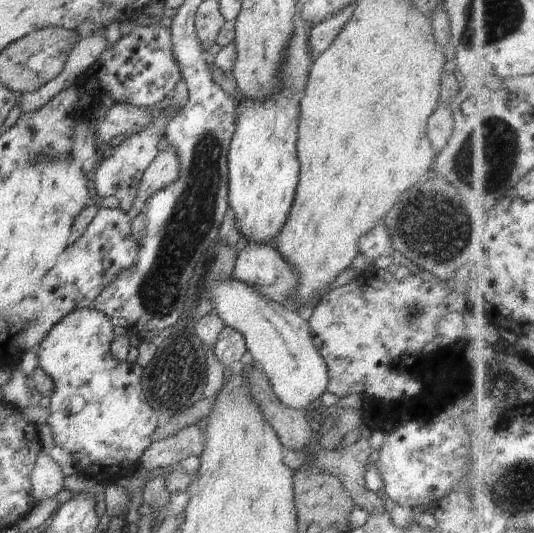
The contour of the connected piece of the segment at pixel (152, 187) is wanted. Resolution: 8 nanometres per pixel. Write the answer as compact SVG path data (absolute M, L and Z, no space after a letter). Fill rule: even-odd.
M169 144L167 150L158 154L143 172L136 198L126 212L131 222L140 214L147 200L156 191L162 190L178 180L180 169L180 161L176 156L176 151Z

